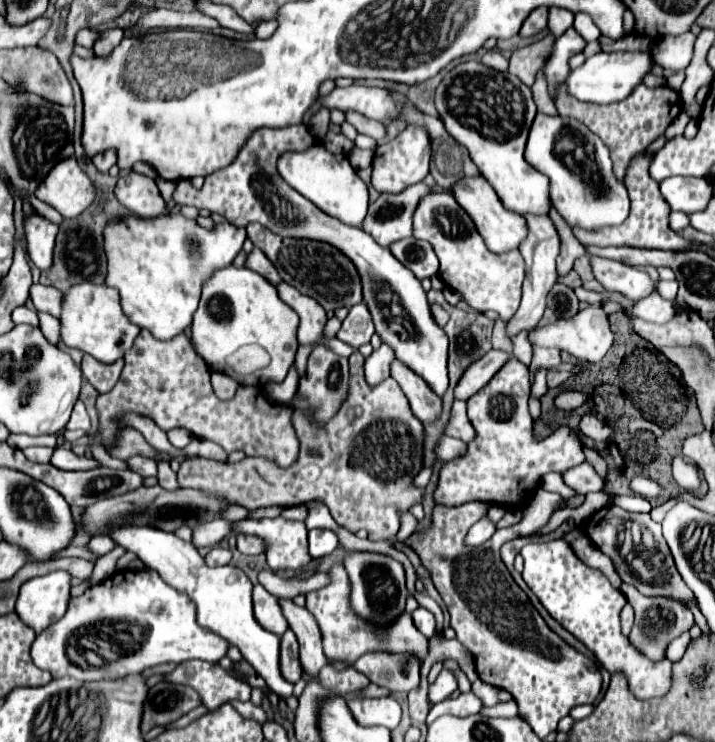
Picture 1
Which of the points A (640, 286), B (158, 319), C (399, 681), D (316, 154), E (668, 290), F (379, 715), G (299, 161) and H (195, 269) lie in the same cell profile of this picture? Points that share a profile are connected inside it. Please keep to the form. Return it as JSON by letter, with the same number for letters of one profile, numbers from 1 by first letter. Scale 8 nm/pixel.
{"A":1,"B":2,"C":3,"D":4,"E":5,"F":6,"G":4,"H":2}

